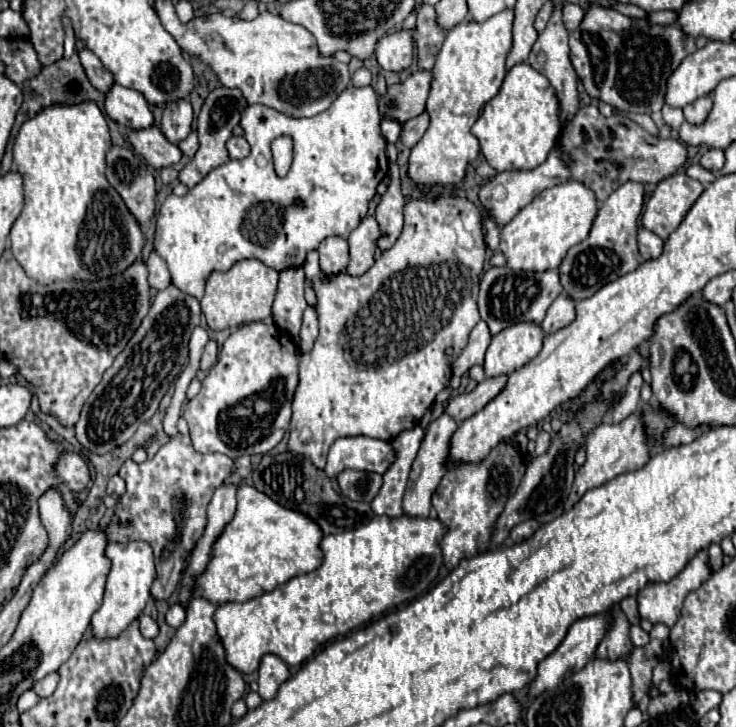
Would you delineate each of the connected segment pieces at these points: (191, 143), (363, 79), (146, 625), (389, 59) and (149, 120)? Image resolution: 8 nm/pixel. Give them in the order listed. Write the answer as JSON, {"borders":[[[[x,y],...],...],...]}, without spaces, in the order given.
{"borders":[[[[190,131],[190,133],[188,133],[188,137],[186,137],[184,141],[180,141],[180,143],[178,143],[178,147],[182,149],[182,153],[184,153],[184,155],[192,157],[192,155],[198,151],[198,133],[196,133],[196,131]]],[[[358,69],[354,73],[354,79],[352,79],[354,87],[368,87],[370,83],[372,83],[372,73],[368,69]]],[[[142,615],[142,617],[140,617],[140,631],[142,631],[144,637],[154,639],[154,637],[158,635],[158,625],[156,625],[156,621],[154,621],[152,617]]],[[[398,31],[398,33],[382,37],[378,41],[378,47],[376,47],[376,59],[384,71],[400,73],[400,71],[408,69],[414,61],[412,33]]],[[[114,83],[114,87],[106,93],[104,107],[108,117],[124,125],[126,129],[140,131],[154,125],[154,113],[150,111],[150,105],[146,103],[144,95],[118,83]]]]}

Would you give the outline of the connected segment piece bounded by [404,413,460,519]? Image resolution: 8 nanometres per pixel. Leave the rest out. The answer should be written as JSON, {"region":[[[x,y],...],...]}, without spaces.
{"region":[[[442,413],[438,419],[434,419],[430,423],[430,427],[426,429],[426,435],[422,439],[420,451],[412,463],[412,471],[410,471],[410,479],[408,479],[408,487],[404,493],[404,515],[408,517],[430,517],[430,509],[432,509],[432,495],[436,493],[442,477],[448,473],[448,459],[450,459],[450,443],[452,443],[452,435],[456,433],[460,425],[448,415]]]}

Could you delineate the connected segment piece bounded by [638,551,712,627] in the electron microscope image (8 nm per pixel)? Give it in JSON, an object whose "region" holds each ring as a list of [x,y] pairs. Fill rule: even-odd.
{"region":[[[700,551],[688,567],[684,567],[668,583],[650,583],[638,593],[638,611],[642,619],[650,623],[666,623],[674,627],[678,621],[684,597],[698,589],[712,575],[710,565],[706,563],[706,551]]]}

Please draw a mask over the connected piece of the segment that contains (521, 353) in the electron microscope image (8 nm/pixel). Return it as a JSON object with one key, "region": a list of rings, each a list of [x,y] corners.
{"region":[[[516,323],[494,335],[484,361],[486,377],[512,373],[526,365],[542,349],[542,339],[544,331],[538,323]]]}

